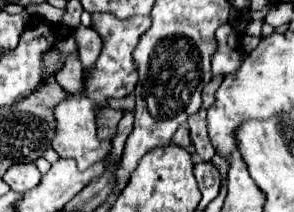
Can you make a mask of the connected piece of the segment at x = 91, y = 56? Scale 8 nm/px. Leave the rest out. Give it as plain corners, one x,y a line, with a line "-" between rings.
79,26
73,30
75,38
79,40
79,58
83,64
83,70
91,70
97,62
97,56
101,54
101,36
93,32
93,28

